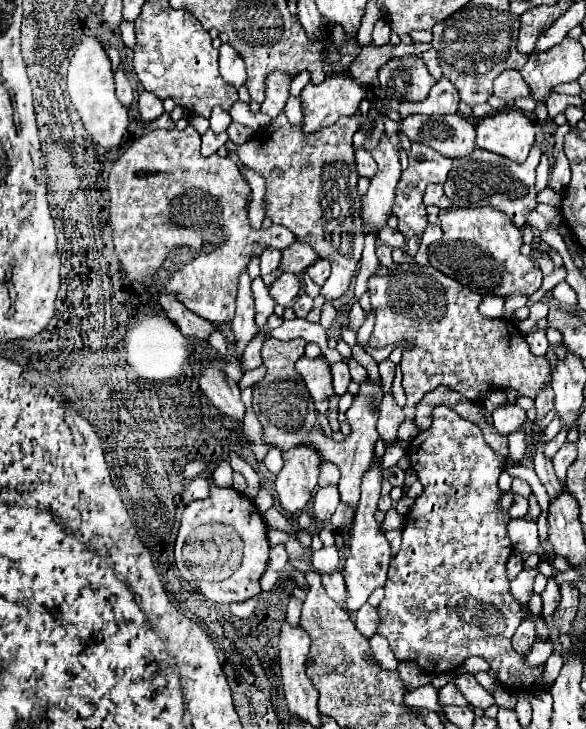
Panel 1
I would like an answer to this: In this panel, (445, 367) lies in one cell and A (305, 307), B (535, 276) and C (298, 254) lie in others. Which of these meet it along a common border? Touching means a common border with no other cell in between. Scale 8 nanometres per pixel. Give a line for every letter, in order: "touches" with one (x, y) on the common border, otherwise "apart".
A: apart
B: touches (456, 280)
C: apart

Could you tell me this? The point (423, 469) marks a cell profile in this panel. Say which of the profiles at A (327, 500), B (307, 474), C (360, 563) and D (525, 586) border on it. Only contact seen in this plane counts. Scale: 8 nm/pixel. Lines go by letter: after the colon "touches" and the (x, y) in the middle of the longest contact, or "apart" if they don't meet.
A: apart
B: apart
C: touches (387, 573)
D: touches (513, 595)

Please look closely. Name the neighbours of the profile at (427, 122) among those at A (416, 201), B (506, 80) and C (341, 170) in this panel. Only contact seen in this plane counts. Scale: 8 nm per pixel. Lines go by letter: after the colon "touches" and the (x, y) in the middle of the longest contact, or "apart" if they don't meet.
A: touches (432, 149)
B: apart
C: apart

